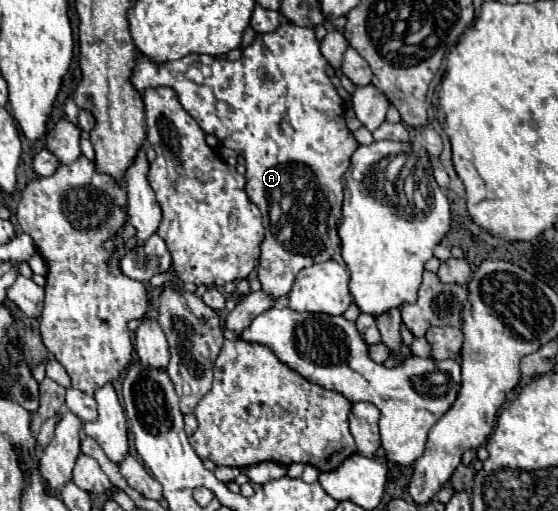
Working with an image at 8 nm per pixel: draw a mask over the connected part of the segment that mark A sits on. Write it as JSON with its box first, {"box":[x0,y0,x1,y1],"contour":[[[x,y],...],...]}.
{"box":[132,23,358,299],"contour":[[[284,23],[280,25],[274,33],[258,33],[256,39],[244,49],[242,57],[238,61],[228,61],[228,59],[214,59],[210,55],[188,55],[188,57],[182,57],[178,61],[170,61],[170,63],[164,63],[164,65],[154,65],[150,59],[142,57],[140,63],[136,65],[136,71],[134,71],[134,77],[132,77],[132,85],[140,91],[148,89],[148,87],[170,87],[176,91],[178,95],[178,101],[180,105],[196,119],[196,123],[202,127],[204,133],[210,133],[214,135],[224,147],[228,149],[234,149],[240,157],[246,159],[246,191],[248,191],[248,197],[250,201],[254,201],[260,211],[262,211],[262,223],[264,223],[264,231],[266,231],[266,237],[260,245],[260,261],[258,261],[258,279],[262,283],[262,289],[264,293],[268,293],[272,299],[282,299],[282,297],[288,297],[292,285],[294,285],[294,279],[296,275],[312,265],[312,263],[320,263],[320,261],[328,261],[332,259],[332,255],[336,251],[340,251],[340,235],[338,235],[338,227],[342,223],[342,175],[346,173],[348,165],[350,165],[350,157],[354,153],[354,149],[358,147],[358,143],[354,141],[350,129],[346,127],[346,121],[344,121],[344,101],[340,99],[340,95],[336,93],[330,77],[326,75],[326,59],[322,57],[320,53],[320,45],[314,37],[314,29],[306,29],[306,27],[298,27],[298,25],[292,25],[292,23]]]}

